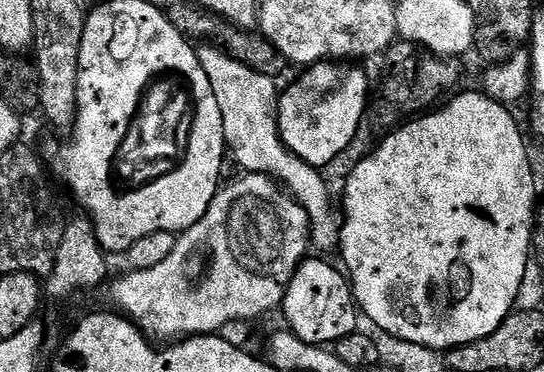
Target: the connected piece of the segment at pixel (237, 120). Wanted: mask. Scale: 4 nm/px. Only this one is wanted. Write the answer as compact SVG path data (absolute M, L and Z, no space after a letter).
M202 45L197 48L198 60L202 62L202 68L204 69L204 73L208 77L208 85L212 85L212 93L216 93L216 105L220 105L220 117L224 117L224 137L226 138L226 150L232 156L234 155L234 159L239 163L243 168L241 169L243 172L252 174L252 175L267 175L268 178L273 179L275 183L281 185L285 190L290 192L291 197L295 199L296 202L303 207L308 213L308 217L310 218L310 242L312 244L313 250L318 253L326 253L322 251L334 251L337 252L339 250L340 244L342 242L342 219L340 218L339 212L336 210L336 203L330 200L330 191L326 188L326 183L322 180L323 172L319 170L317 167L313 167L312 165L308 165L304 160L300 157L296 157L293 153L291 153L286 146L284 145L284 141L280 137L280 133L278 132L278 97L280 94L280 87L277 87L275 80L271 78L269 75L261 75L260 73L256 73L253 71L248 65L244 65L240 61L236 61L230 55L226 54L225 51L220 47L216 47L213 45Z

